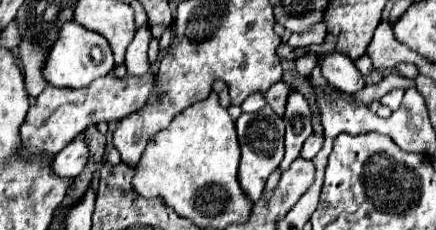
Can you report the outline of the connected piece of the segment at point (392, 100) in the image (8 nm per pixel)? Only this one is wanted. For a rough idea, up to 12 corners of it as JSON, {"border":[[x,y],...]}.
{"border":[[392,89],[380,103],[394,109],[402,103],[402,89]]}

